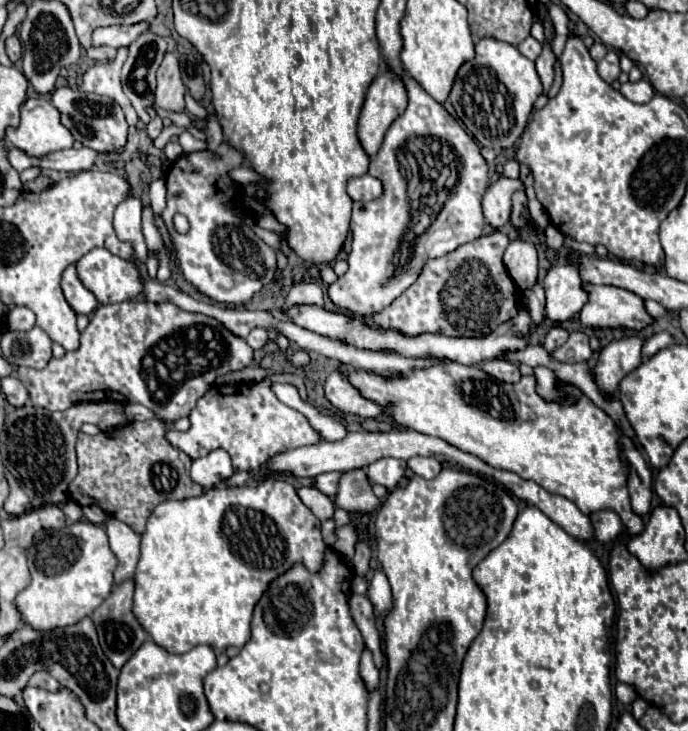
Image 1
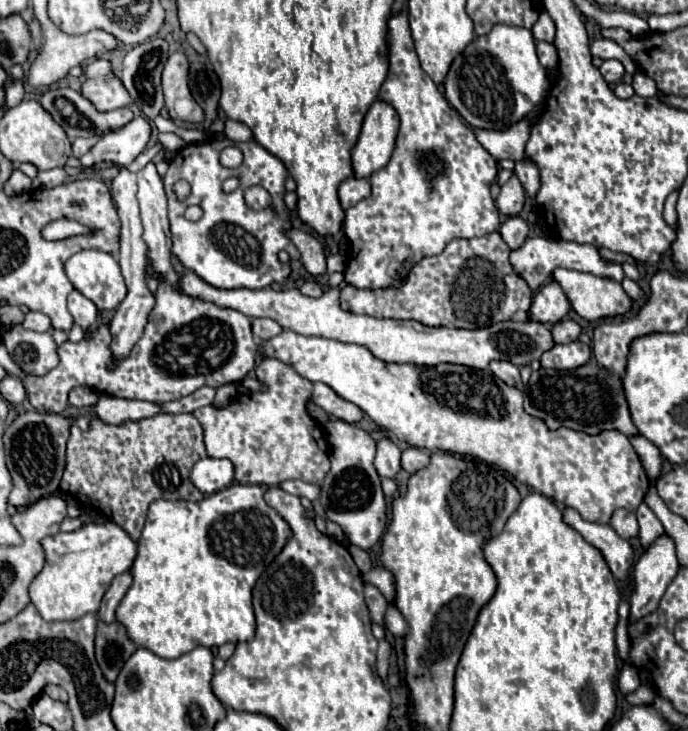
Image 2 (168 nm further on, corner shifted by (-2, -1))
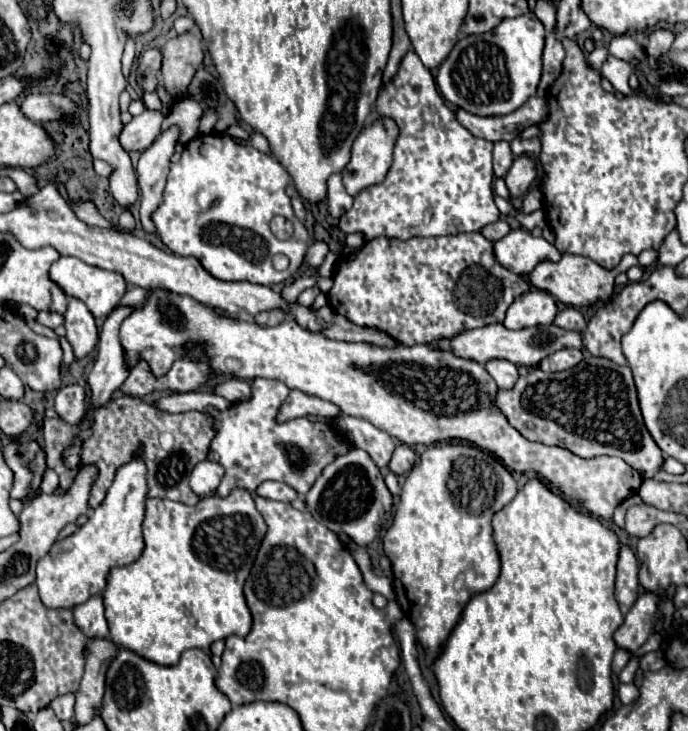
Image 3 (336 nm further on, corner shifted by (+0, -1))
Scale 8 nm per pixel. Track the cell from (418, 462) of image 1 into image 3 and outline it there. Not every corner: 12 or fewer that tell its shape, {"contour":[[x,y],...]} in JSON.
{"contour":[[407,444],[389,466],[393,474],[407,474],[415,464],[415,454]]}

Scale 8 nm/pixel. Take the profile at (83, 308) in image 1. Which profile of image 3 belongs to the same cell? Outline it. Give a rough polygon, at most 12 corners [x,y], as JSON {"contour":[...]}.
{"contour":[[69,300],[65,338],[75,358],[97,344],[95,318],[81,300]]}

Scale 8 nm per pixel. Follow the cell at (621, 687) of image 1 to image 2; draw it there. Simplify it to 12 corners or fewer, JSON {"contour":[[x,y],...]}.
{"contour":[[623,666],[617,686],[621,694],[631,694],[641,686],[639,672]]}

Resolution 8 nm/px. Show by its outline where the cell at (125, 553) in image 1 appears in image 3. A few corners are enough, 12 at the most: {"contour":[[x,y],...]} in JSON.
{"contour":[[101,596],[73,610],[75,626],[91,638],[109,638]]}

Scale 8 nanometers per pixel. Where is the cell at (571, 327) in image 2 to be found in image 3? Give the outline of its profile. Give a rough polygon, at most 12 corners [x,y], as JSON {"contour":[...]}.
{"contour":[[577,308],[557,312],[555,324],[583,332],[585,318]]}

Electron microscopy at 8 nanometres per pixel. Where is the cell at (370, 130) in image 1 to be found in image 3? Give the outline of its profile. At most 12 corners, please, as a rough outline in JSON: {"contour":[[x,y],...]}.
{"contour":[[377,118],[357,136],[341,172],[351,196],[381,184],[399,128]]}

